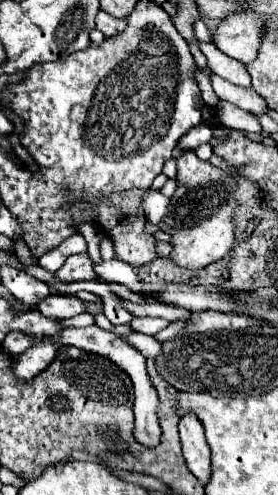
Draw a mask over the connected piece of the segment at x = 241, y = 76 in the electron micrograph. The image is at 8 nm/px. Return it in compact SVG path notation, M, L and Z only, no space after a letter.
M199 42L199 48L201 52L207 56L207 64L209 68L219 74L221 78L229 80L231 84L237 84L237 86L243 86L243 88L251 88L251 78L247 74L247 68L245 64L229 58L229 56L223 56L221 50L217 50L211 42Z

